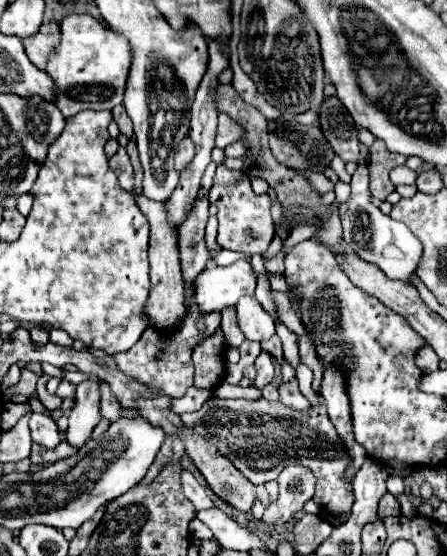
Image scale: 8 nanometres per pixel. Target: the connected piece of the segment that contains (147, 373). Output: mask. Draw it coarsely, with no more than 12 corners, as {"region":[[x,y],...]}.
{"region":[[188,309],[184,329],[160,337],[146,329],[114,361],[120,371],[168,397],[194,383],[192,349],[220,327],[220,311]]}

